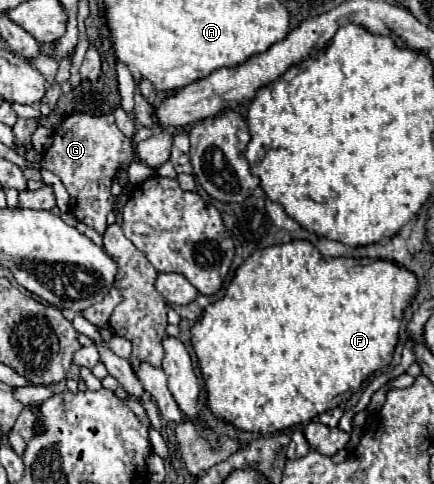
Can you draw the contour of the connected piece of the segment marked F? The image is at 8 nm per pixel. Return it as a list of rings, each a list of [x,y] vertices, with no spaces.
[[[300,239],[284,243],[284,245],[274,245],[274,247],[268,247],[262,251],[254,251],[252,257],[248,257],[246,263],[238,267],[234,279],[230,281],[230,285],[226,289],[226,295],[220,301],[208,305],[204,309],[200,321],[196,321],[196,325],[190,329],[192,347],[194,347],[198,363],[200,363],[200,371],[202,371],[204,383],[206,383],[206,391],[208,391],[208,405],[210,405],[212,413],[242,431],[256,431],[262,435],[270,435],[270,433],[288,429],[292,425],[306,425],[314,417],[324,413],[326,409],[334,409],[340,403],[346,403],[352,397],[352,393],[362,387],[366,377],[370,377],[378,369],[390,365],[394,347],[398,343],[398,331],[400,331],[400,321],[402,321],[404,309],[412,305],[416,291],[418,291],[416,275],[412,271],[406,271],[406,267],[400,267],[398,263],[384,261],[384,259],[360,263],[360,261],[348,259],[348,257],[338,257],[338,259],[322,257],[320,251],[310,241],[300,241]]]

